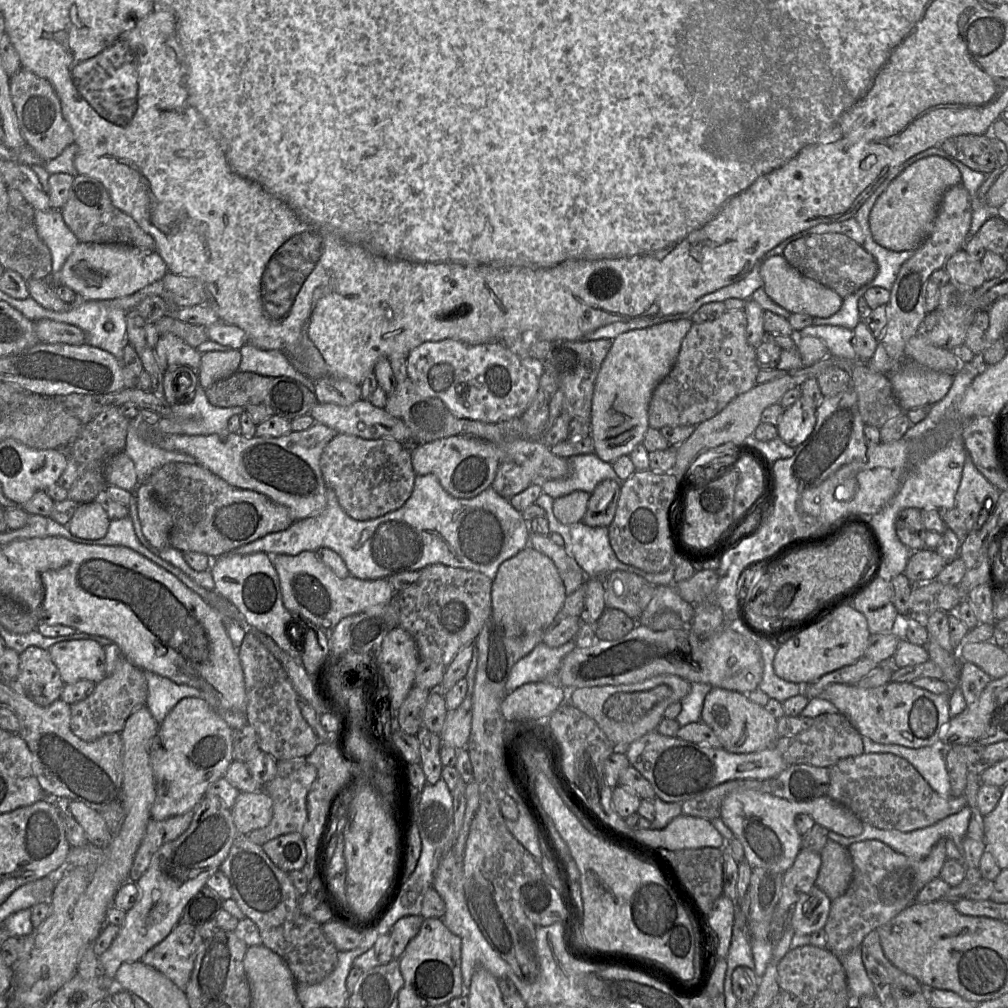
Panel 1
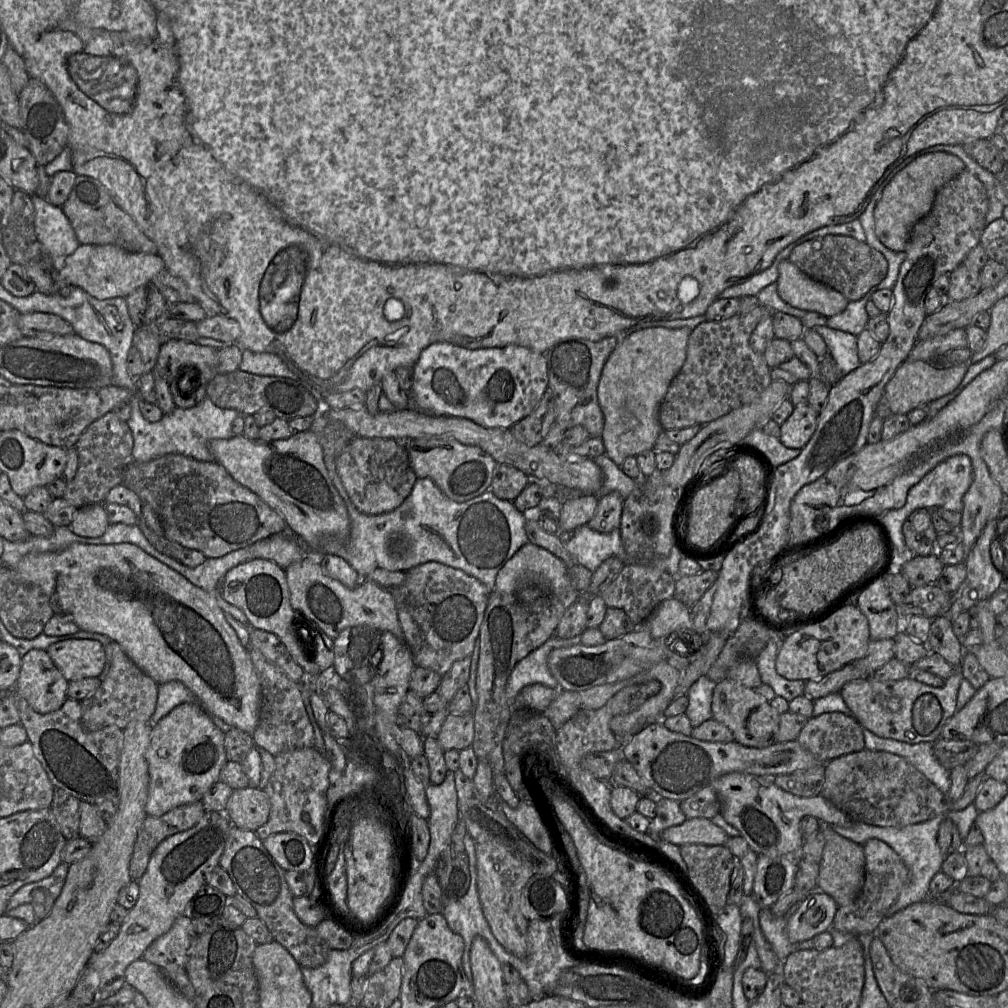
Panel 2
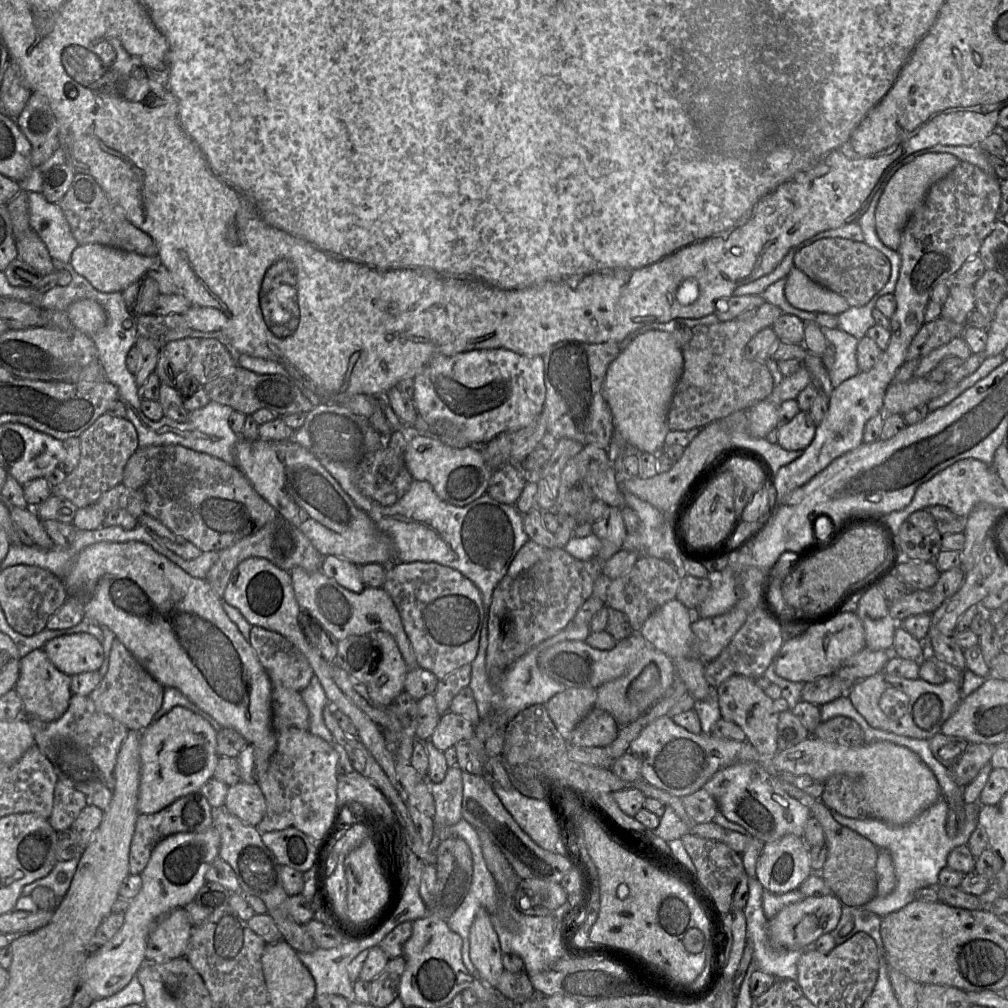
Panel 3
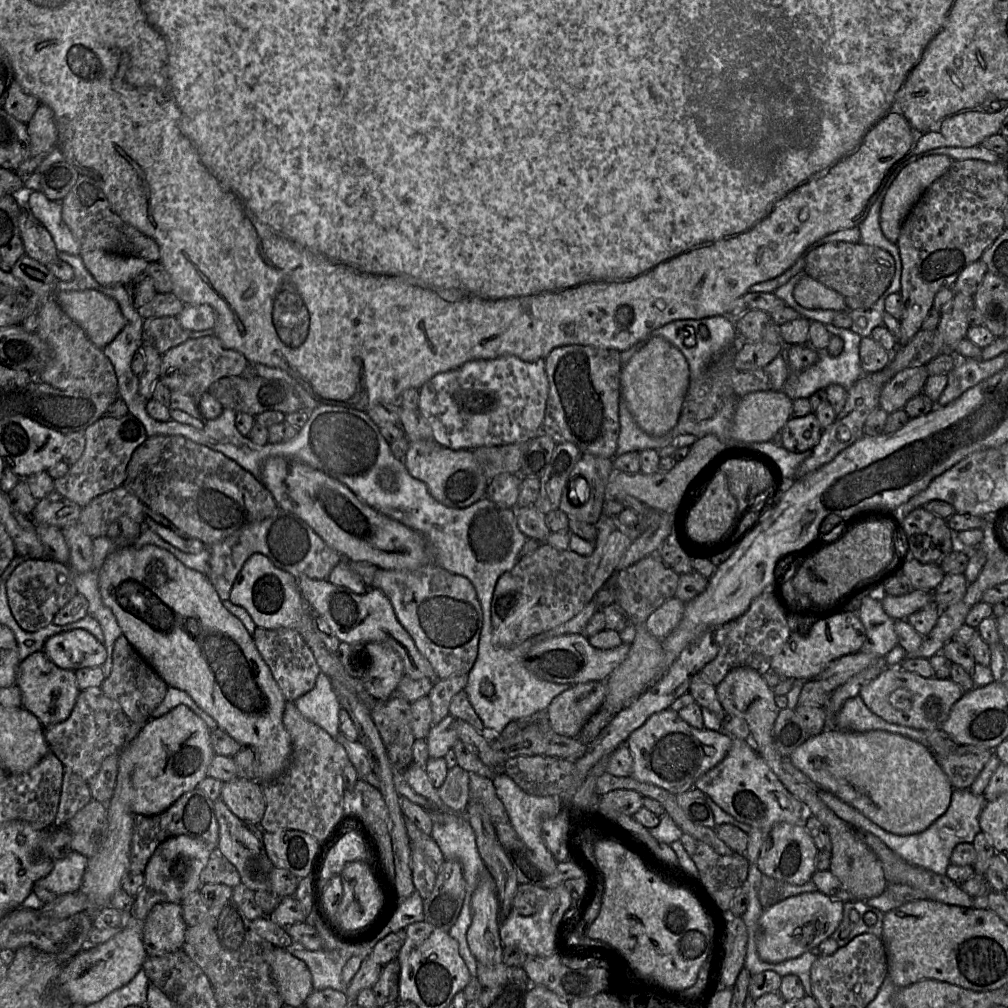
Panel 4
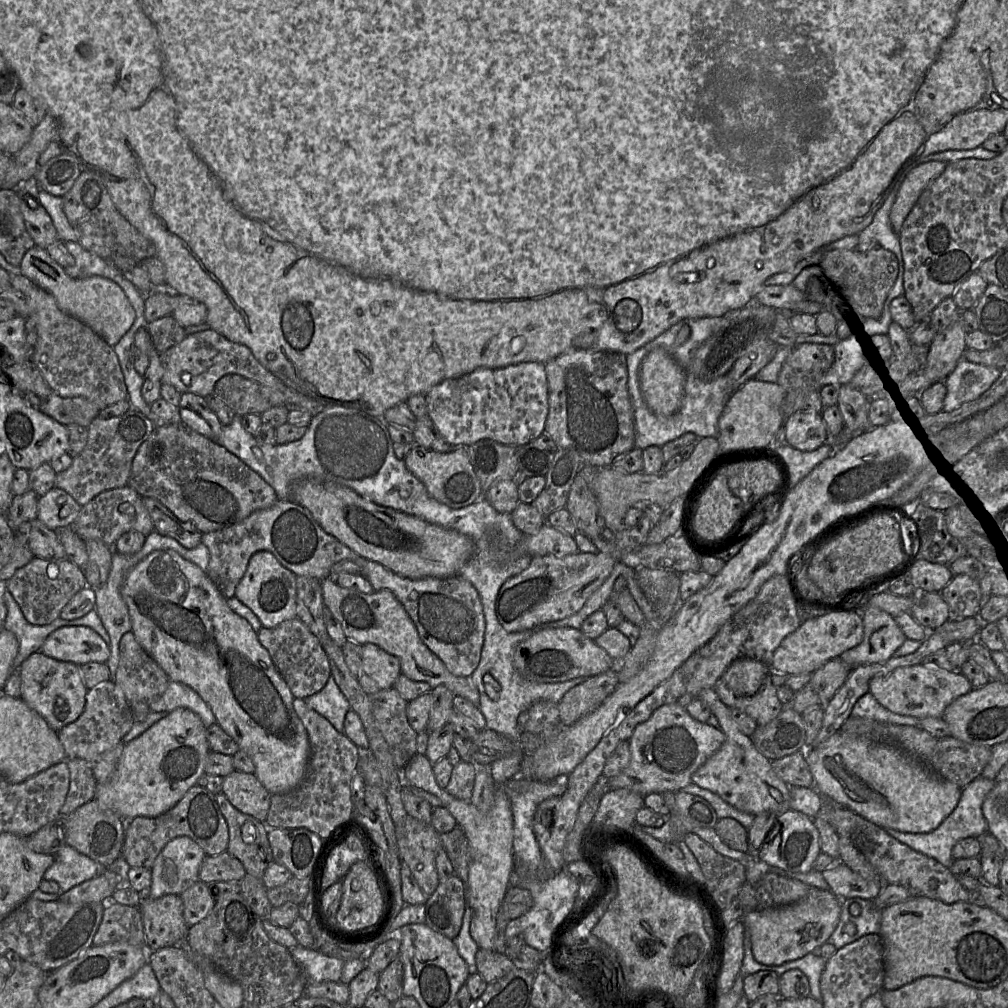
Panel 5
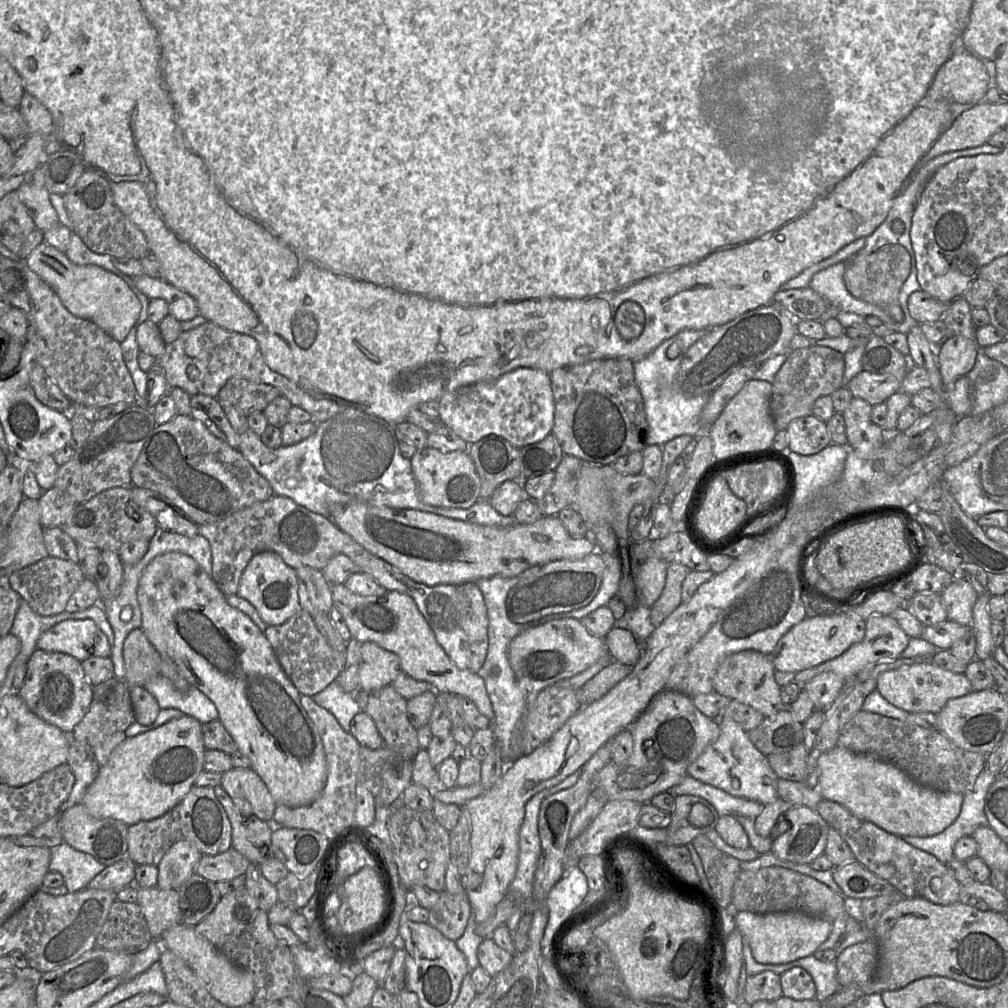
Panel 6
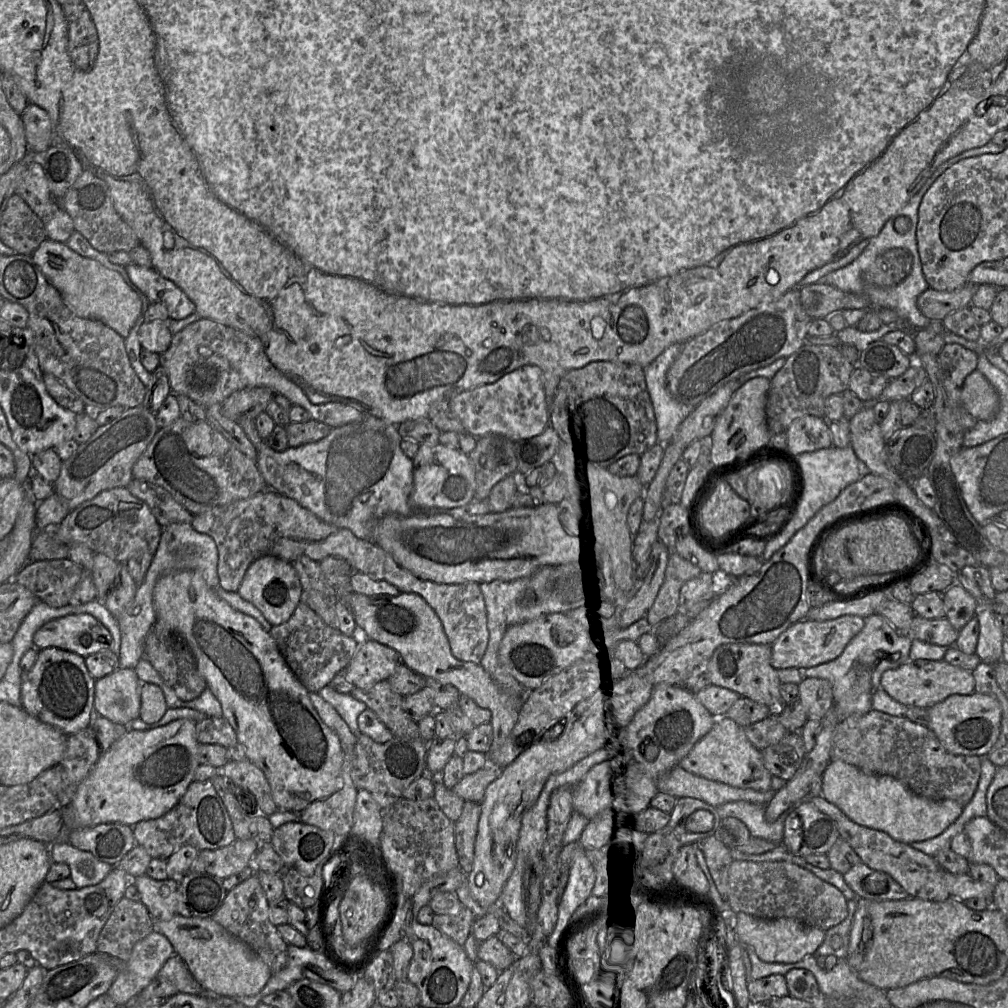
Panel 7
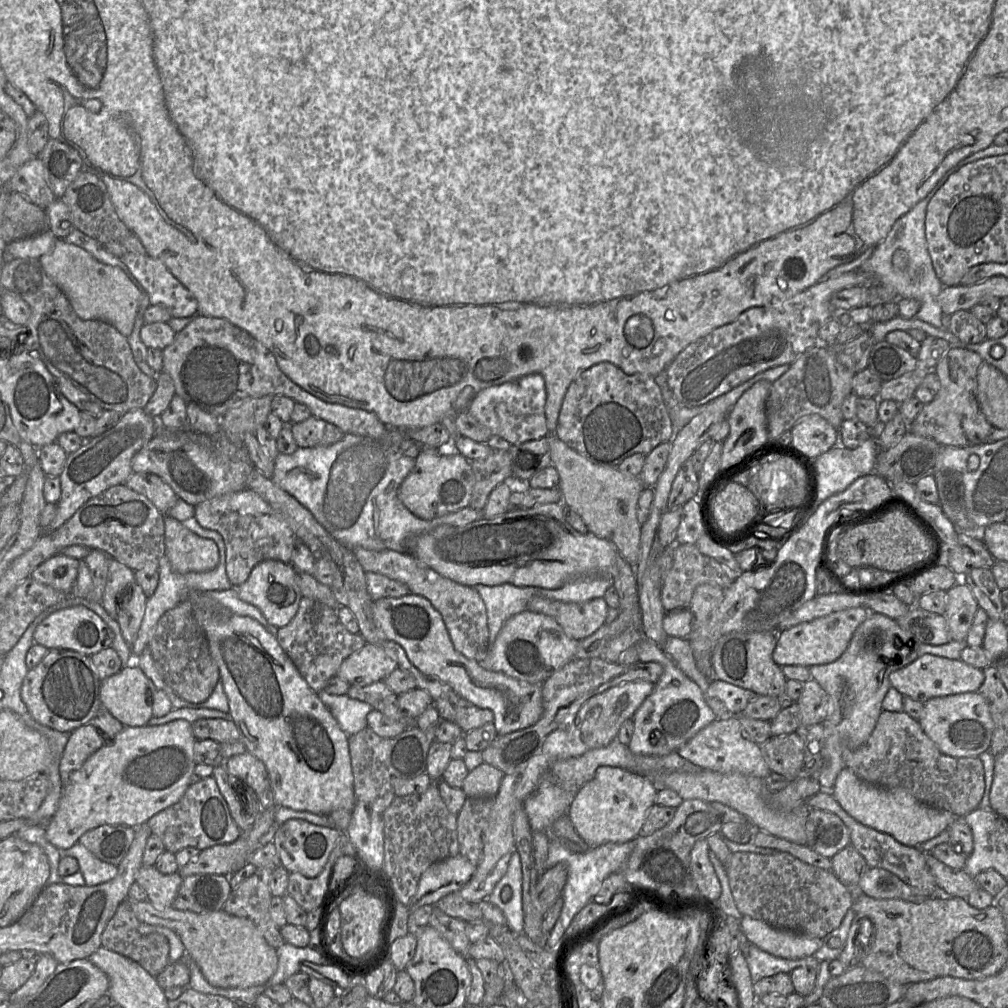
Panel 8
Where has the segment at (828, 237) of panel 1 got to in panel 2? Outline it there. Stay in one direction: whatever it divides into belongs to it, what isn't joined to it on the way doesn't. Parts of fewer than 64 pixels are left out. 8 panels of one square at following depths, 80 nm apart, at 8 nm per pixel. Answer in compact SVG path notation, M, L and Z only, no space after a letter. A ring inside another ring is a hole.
M825 235L797 245L788 260L812 279L840 292L849 301L862 299L886 277L888 262L882 253L851 236Z

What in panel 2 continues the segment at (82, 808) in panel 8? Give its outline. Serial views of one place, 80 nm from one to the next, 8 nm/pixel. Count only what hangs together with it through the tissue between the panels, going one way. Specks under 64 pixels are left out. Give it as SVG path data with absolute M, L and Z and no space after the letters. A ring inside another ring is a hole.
M183 703L152 726L146 752L149 789L146 813L159 817L180 805L202 801L204 793L217 782L228 761L224 732L198 703Z

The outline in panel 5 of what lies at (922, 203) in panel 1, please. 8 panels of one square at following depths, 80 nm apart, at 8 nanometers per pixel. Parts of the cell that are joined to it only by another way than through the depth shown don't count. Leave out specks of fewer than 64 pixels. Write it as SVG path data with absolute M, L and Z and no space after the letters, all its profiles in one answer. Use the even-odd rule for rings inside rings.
M928 161L912 167L902 181L890 210L890 222L895 233L900 233L906 217L924 189L945 170L947 163Z

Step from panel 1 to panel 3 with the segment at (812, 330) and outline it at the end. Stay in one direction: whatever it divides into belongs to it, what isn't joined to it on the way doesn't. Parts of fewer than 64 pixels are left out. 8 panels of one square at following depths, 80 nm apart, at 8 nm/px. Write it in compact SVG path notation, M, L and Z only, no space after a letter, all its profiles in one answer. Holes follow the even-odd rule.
M820 327L822 333L835 348L835 361L828 374L834 388L842 382L856 376L860 372L857 361L857 346L859 339L838 329Z

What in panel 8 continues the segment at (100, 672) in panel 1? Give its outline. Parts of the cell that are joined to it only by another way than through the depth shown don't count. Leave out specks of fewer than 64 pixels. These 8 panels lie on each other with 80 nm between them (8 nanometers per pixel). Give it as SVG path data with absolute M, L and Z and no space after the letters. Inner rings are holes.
M74 606L52 612L35 629L34 643L49 650L53 648L70 649L86 656L111 647L114 633L104 620L85 606Z

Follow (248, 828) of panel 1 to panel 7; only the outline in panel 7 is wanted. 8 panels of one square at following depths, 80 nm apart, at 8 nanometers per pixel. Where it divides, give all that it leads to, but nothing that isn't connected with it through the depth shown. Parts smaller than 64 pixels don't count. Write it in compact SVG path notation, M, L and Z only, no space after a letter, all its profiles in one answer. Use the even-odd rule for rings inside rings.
M248 759L228 760L221 772L232 787L240 788L254 797L257 811L260 814L270 816L278 810L263 771Z

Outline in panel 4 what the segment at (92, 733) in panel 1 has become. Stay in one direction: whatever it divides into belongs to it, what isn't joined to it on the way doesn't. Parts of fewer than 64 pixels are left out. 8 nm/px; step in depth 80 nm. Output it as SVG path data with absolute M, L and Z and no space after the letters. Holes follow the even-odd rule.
M124 635L116 639L112 659L111 673L104 679L100 689L108 698L119 703L131 723L146 723L151 719L151 713L163 701L168 685L132 647Z

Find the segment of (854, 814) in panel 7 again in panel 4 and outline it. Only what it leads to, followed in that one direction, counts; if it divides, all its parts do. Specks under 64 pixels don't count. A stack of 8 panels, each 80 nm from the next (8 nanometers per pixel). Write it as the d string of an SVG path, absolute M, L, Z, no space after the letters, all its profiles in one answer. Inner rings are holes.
M824 729L818 735L810 736L788 758L817 785L818 789L832 793L884 830L896 835L917 834L926 830L947 811L954 791L928 747L884 730L853 732Z

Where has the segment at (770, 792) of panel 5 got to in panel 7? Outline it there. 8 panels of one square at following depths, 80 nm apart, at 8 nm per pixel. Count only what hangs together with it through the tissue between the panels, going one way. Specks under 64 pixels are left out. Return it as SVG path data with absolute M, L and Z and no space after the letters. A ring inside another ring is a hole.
M727 716L715 719L712 729L694 745L679 765L692 774L732 787L770 790L772 775L764 765L761 751L747 739L743 728Z

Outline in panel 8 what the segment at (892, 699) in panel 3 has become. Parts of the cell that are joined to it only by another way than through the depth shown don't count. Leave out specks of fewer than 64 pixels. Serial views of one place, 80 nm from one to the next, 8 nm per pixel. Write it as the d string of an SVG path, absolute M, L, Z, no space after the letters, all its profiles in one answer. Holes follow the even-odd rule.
M932 654L919 656L910 664L889 675L891 687L897 689L903 696L922 703L934 697L977 692L984 678L983 669L975 668L960 659L948 659Z

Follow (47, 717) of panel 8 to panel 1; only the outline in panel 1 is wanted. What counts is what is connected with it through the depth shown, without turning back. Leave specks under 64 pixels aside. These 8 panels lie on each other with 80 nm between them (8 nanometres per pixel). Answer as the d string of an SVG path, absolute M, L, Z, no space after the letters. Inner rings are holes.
M35 646L19 655L16 681L25 694L42 707L58 700L65 686L49 651Z

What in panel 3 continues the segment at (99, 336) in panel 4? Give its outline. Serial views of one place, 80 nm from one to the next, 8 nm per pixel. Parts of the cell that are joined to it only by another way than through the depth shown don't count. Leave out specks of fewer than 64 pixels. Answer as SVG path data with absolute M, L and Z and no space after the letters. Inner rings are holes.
M91 299L73 302L66 313L73 326L87 336L92 336L101 330L107 320L104 308Z

